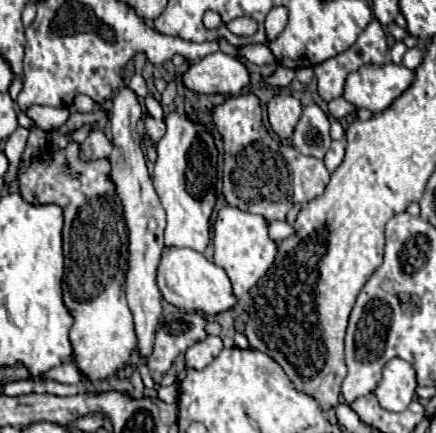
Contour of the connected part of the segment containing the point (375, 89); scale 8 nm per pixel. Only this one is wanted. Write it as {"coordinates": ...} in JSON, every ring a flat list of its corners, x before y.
{"coordinates":[[392,61,384,65,362,65,356,73,350,73,344,83,344,99,354,107,364,107,372,113,380,113,404,93,414,79,414,73]]}

